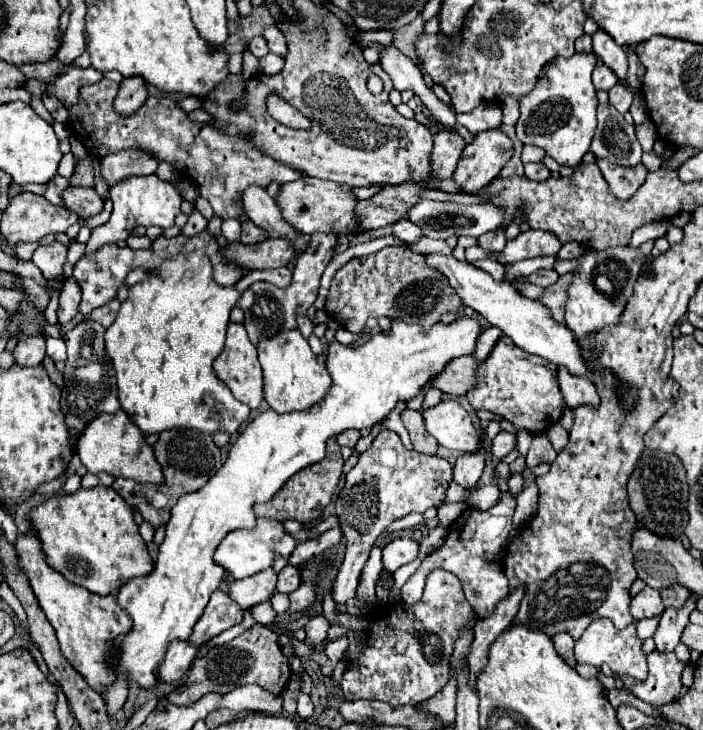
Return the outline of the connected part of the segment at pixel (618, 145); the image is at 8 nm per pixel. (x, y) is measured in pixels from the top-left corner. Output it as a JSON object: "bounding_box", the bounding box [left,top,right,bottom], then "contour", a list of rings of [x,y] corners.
{"bounding_box":[591,105,643,167],"contour":[[[599,105],[591,153],[613,165],[635,167],[641,163],[643,149],[635,137],[635,129],[625,123],[623,115],[611,105]]]}

